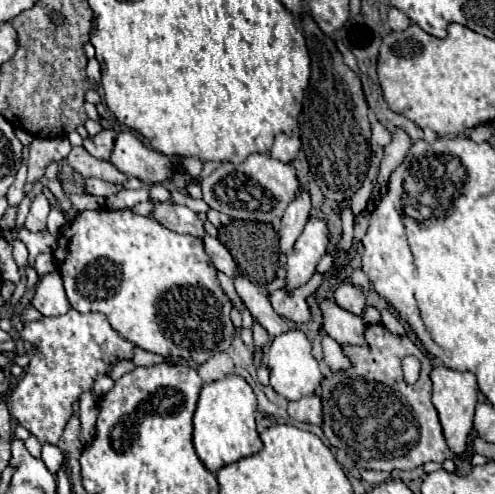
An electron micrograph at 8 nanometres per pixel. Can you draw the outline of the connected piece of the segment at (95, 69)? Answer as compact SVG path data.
M90 58L90 60L88 60L86 74L88 74L88 80L90 80L90 82L94 82L96 86L100 86L100 82L102 82L102 72L100 72L100 64L98 64L96 58Z

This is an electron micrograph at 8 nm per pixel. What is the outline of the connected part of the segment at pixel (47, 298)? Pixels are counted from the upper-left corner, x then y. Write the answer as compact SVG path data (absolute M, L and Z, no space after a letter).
M50 272L38 280L32 306L44 316L62 316L70 310L70 302L62 286L62 276L58 272Z

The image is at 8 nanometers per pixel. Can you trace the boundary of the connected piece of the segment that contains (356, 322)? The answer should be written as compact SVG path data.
M328 298L318 300L322 312L322 330L334 338L338 344L364 344L364 320Z

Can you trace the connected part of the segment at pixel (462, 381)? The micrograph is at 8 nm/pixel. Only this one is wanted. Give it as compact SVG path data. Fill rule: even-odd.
M436 366L430 374L432 384L434 384L434 394L432 394L432 404L438 412L442 430L444 430L444 438L448 442L450 448L450 458L442 464L444 470L454 472L456 470L456 460L464 453L467 447L468 432L472 430L472 416L474 416L474 406L478 402L478 394L476 394L476 376L470 372L456 372L444 366Z

